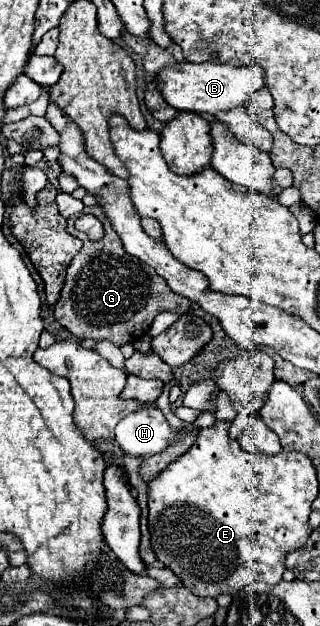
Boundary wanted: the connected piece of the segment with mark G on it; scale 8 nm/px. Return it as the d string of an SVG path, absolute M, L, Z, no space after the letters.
M99 205L83 207L81 213L95 215L103 227L105 237L101 241L89 241L85 233L79 233L73 223L77 217L67 219L67 231L83 241L81 251L73 257L67 267L65 285L55 303L55 319L77 339L93 339L93 341L111 341L117 347L125 343L133 343L137 337L145 335L153 323L153 319L163 311L173 311L185 315L191 309L191 301L183 295L177 295L169 289L163 277L155 273L153 267L131 257L117 233L111 229L107 217L103 215Z

